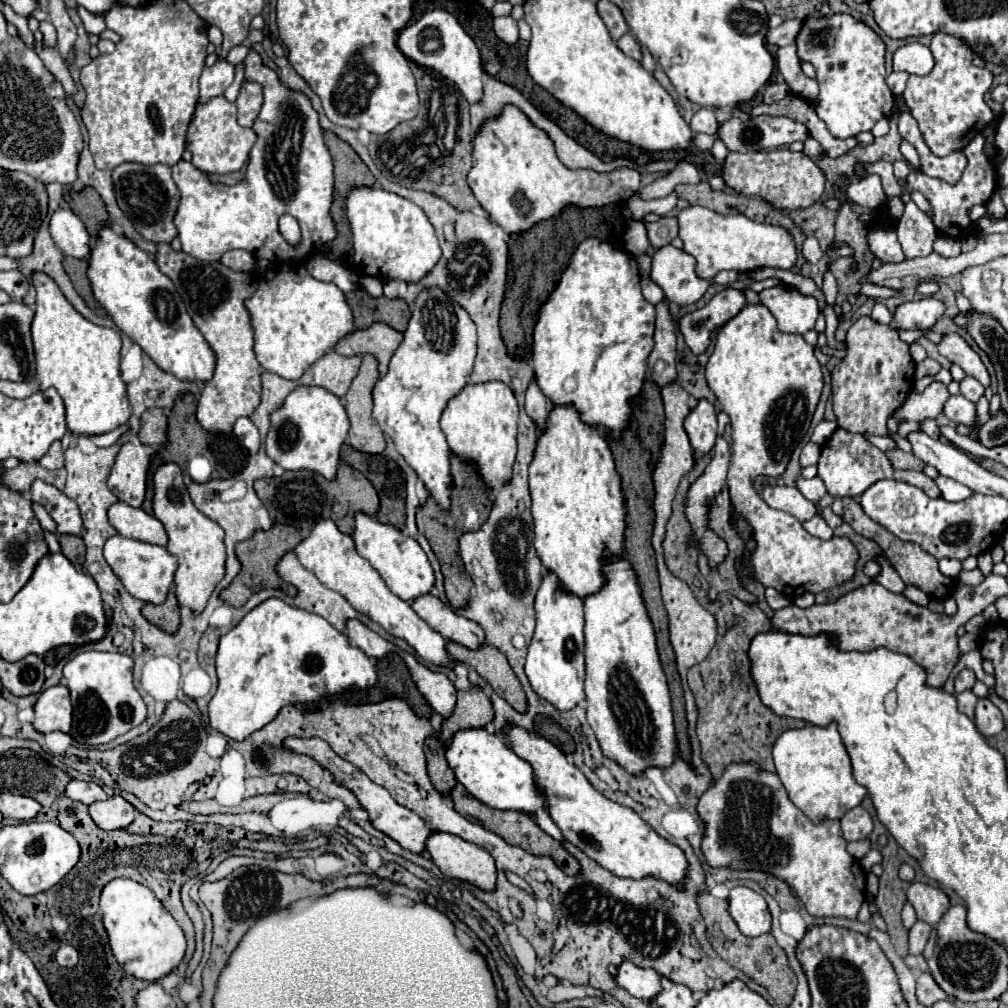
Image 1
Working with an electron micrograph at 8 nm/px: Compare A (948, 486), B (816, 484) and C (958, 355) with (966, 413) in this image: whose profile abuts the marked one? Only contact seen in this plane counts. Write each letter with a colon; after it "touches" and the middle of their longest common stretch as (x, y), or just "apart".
A: apart
B: apart
C: apart

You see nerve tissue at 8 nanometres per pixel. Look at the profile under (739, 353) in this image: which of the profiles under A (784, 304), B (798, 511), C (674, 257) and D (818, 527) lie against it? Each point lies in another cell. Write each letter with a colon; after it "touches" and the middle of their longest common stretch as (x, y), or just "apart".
A: touches (776, 321)
B: touches (779, 509)
C: apart
D: touches (815, 535)

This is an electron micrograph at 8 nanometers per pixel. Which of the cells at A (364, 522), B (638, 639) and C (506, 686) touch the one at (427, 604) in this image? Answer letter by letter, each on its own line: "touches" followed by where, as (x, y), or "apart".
A: touches (420, 595)
B: apart
C: touches (465, 646)

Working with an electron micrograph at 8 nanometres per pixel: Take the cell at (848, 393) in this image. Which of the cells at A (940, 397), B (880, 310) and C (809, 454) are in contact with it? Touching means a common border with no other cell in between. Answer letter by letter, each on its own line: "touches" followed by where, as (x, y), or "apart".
A: touches (903, 402)
B: touches (877, 321)
C: apart

